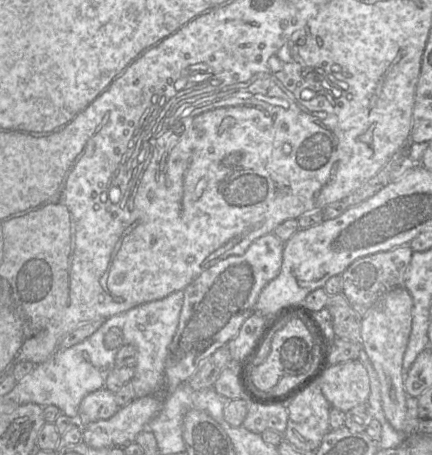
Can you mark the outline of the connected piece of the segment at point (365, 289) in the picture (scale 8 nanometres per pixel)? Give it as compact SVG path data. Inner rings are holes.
M406 245L361 257L353 261L341 274L342 293L360 316L363 316L383 294L393 288L403 287L413 252L409 245Z

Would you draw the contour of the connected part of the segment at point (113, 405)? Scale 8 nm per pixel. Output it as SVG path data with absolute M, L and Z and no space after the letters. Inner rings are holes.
M103 387L83 398L79 406L78 416L84 426L111 418L119 408L115 393Z

